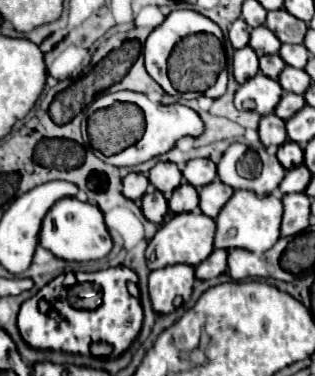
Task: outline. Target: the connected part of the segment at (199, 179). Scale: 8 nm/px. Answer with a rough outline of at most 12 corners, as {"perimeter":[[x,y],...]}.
{"perimeter":[[193,158],[183,176],[195,188],[215,180],[217,166],[207,158]]}

